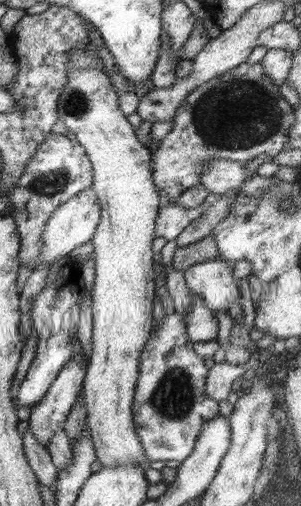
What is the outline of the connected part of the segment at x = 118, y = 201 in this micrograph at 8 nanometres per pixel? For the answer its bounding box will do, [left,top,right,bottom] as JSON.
[58,48,162,470]

